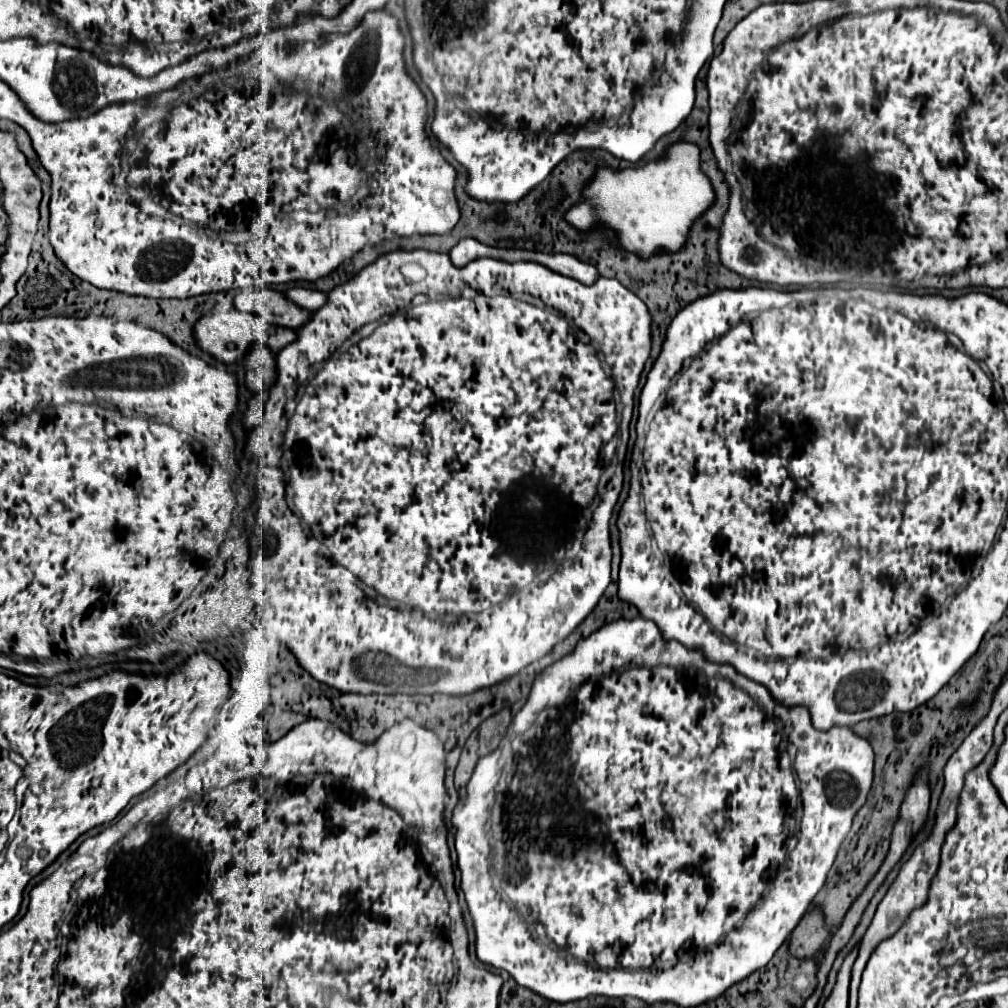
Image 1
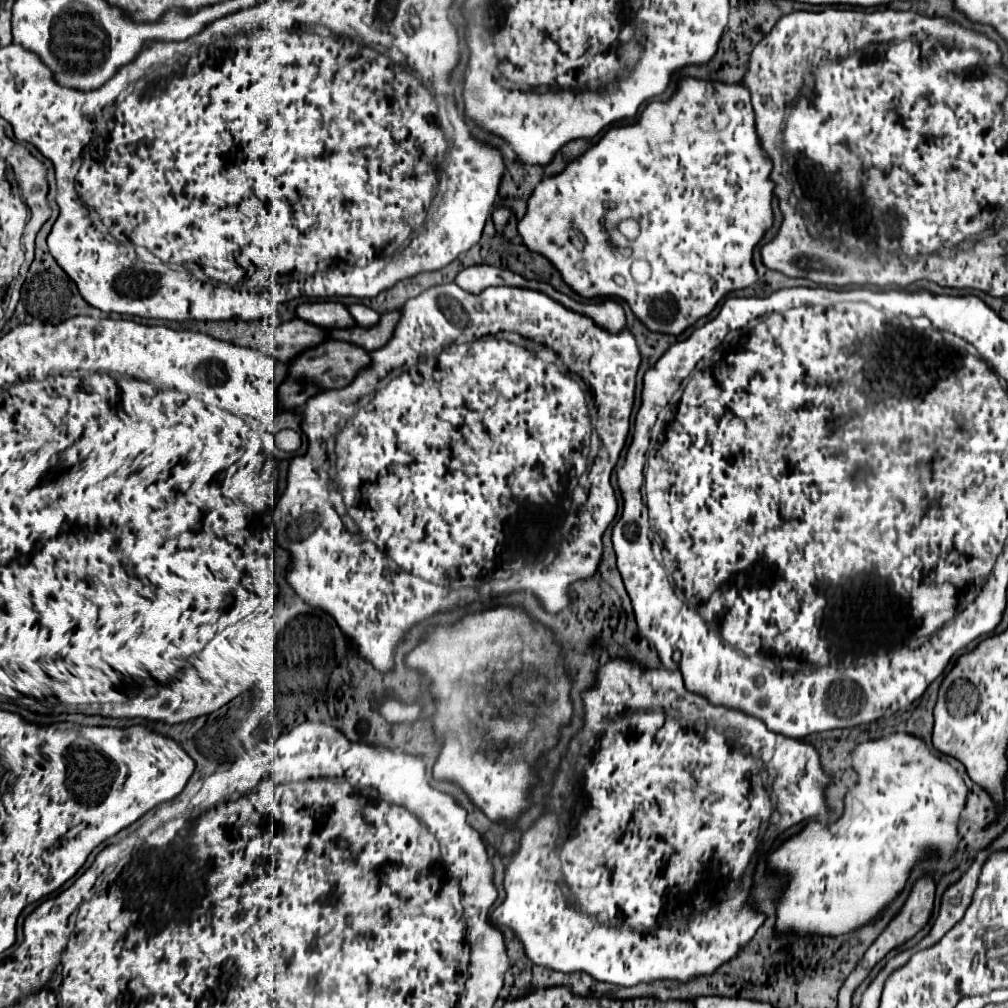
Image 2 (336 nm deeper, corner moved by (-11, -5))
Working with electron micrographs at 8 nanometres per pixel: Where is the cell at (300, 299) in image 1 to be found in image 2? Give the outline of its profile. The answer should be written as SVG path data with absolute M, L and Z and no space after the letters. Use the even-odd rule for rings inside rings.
M352 304L352 306L348 306L348 310L352 312L356 324L362 326L362 328L372 328L380 320L380 314L378 312L374 312L372 308L366 308L362 304Z

